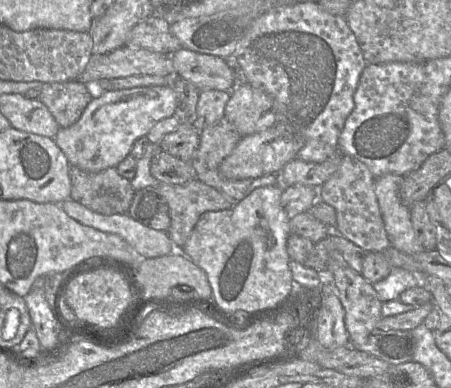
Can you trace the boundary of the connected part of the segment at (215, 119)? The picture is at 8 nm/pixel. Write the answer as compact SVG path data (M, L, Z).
M202 90L197 104L197 121L194 125L201 131L205 127L218 123L225 115L230 92Z

